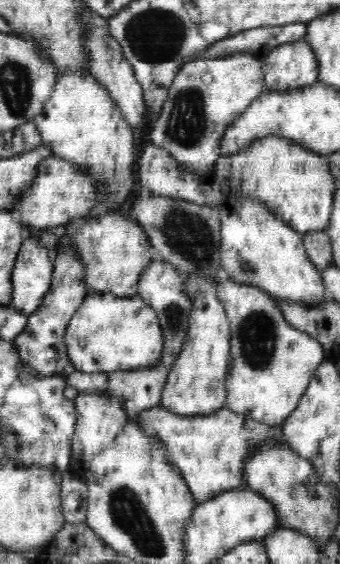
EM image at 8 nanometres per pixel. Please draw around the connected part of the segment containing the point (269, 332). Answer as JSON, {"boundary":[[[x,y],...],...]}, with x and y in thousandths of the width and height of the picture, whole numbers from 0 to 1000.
{"boundary":[[[662,493],[632,516],[659,541],[679,592],[662,722],[788,755],[832,752],[894,702],[924,658],[953,642],[953,617],[847,573],[782,516]]]}

